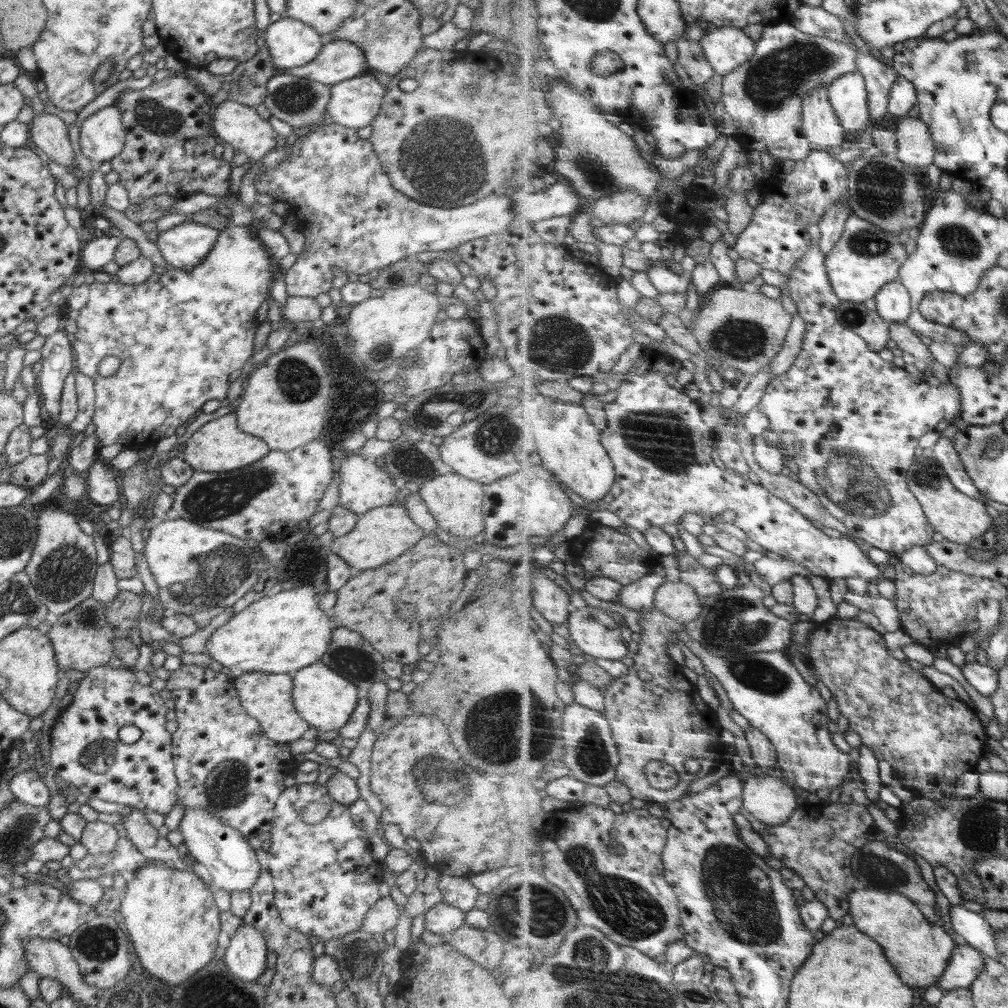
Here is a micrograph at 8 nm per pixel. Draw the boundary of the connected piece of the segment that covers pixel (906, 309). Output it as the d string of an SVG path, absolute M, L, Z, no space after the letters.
M900 280L890 282L875 298L878 311L888 322L906 323L913 313L913 298Z

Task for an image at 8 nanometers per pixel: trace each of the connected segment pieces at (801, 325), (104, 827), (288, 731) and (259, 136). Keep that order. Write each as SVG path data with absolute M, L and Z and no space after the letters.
M795 314L782 352L770 364L773 376L783 376L794 366L806 340L806 333L808 332L806 321L801 314Z
M97 819L86 823L79 842L87 848L90 854L107 855L113 853L119 838L114 824Z
M238 673L232 680L240 704L243 710L252 718L258 720L262 732L272 740L282 743L291 743L304 734L310 727L309 724L298 714L292 701L294 682L292 674L269 674L269 673Z
M224 101L214 106L212 126L214 133L225 142L230 151L244 152L249 158L250 166L262 161L266 153L276 148L278 134L269 121L262 119L254 107L236 101Z

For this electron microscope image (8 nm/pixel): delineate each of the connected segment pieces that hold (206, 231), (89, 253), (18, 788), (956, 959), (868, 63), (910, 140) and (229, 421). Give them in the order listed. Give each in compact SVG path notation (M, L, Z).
M185 222L160 232L155 243L173 268L189 271L214 248L218 235L214 227Z
M96 234L95 238L86 241L81 250L81 263L86 271L102 270L110 260L114 260L115 250L121 243L122 237Z
M26 767L16 772L11 777L8 785L15 798L21 803L44 807L48 810L46 806L50 800L50 793L38 773Z
M970 943L959 945L953 952L952 961L936 987L945 993L960 988L971 988L987 969L986 954Z
M859 52L859 71L865 74L867 80L871 122L875 125L889 112L892 87L900 78L900 74L894 66L890 67L864 52Z
M905 117L898 125L899 152L896 156L914 168L930 168L938 150L929 124L921 117Z
M233 410L194 431L185 443L184 460L194 471L224 472L252 464L266 456L268 451L269 446L261 438L254 438L254 435L238 429L237 417Z

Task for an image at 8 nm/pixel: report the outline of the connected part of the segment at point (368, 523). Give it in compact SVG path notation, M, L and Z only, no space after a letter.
M379 506L367 510L359 515L354 528L344 536L334 537L329 549L337 554L347 565L357 571L378 568L398 558L412 548L421 538L424 538L425 530L420 528L410 518L408 511L403 506Z

